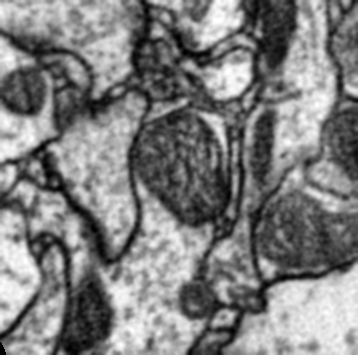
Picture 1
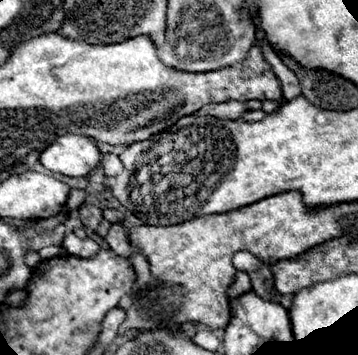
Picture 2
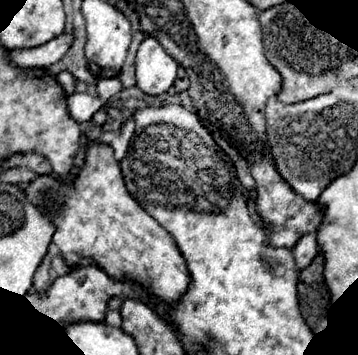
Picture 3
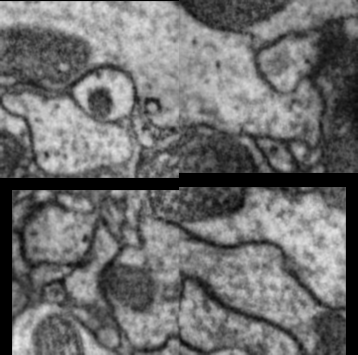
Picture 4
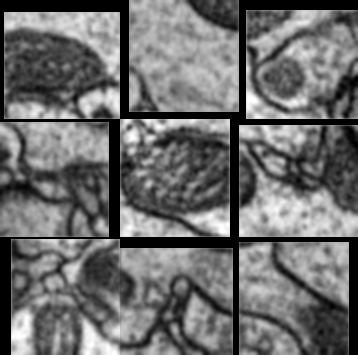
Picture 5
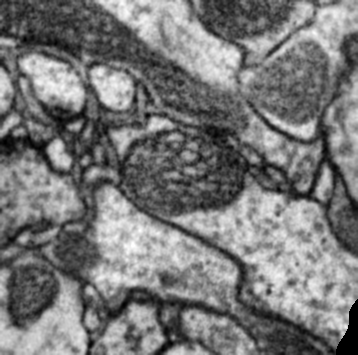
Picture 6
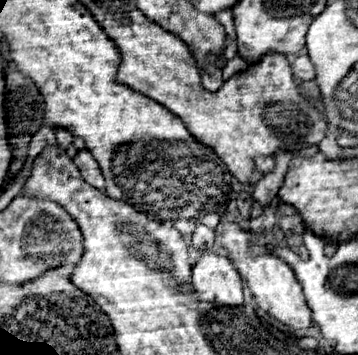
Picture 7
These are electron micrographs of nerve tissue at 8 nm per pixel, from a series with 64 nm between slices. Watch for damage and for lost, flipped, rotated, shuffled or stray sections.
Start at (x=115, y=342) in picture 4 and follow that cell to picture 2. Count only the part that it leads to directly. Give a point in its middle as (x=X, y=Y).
(x=205, y=338)

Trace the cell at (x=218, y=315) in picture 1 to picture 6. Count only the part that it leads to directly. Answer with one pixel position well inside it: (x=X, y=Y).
(x=323, y=191)

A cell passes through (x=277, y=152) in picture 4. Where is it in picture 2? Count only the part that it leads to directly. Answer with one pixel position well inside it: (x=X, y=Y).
(x=233, y=110)

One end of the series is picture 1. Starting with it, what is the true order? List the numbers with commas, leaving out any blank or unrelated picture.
1, 3, 6, 2, 7, 5, 4

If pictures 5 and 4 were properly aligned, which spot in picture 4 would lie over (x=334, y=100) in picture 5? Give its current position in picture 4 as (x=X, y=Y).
(x=326, y=85)

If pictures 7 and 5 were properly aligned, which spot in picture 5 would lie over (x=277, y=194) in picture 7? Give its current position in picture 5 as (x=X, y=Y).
(x=72, y=204)

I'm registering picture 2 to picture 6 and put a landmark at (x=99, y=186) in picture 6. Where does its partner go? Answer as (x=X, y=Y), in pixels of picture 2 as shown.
(x=127, y=238)

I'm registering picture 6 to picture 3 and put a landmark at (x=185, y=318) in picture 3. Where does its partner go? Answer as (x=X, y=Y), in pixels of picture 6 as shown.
(x=243, y=303)

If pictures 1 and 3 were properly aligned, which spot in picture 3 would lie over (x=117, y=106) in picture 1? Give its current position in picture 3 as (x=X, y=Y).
(x=86, y=162)

